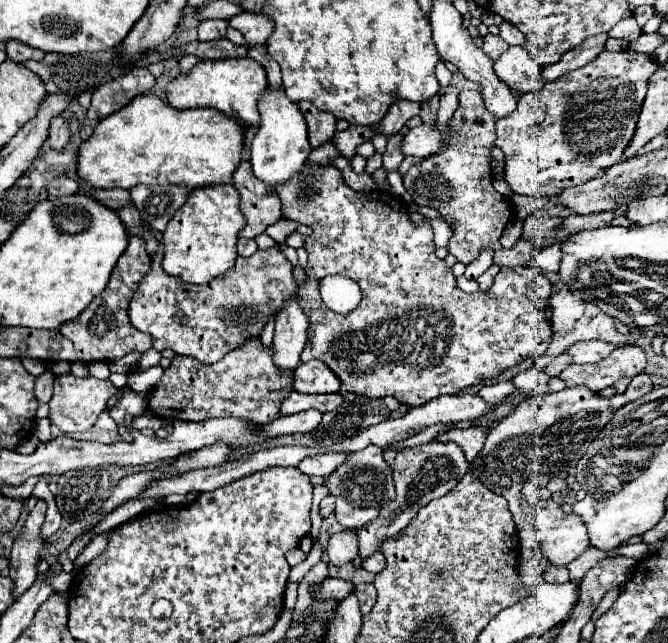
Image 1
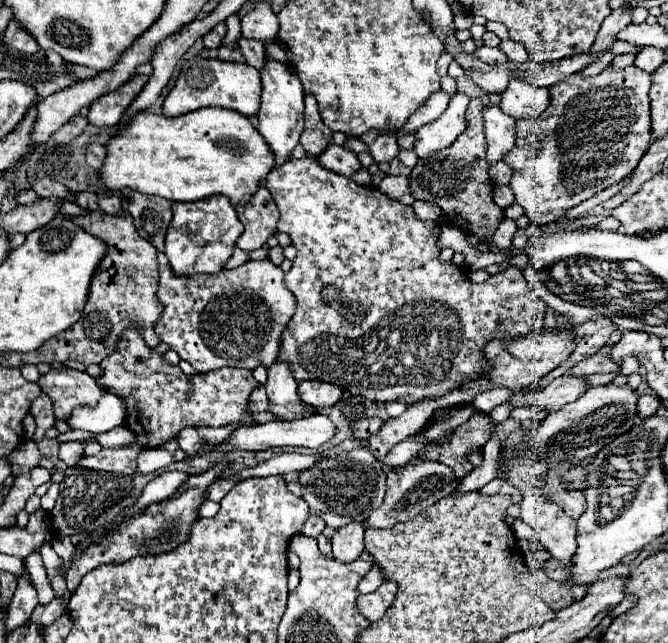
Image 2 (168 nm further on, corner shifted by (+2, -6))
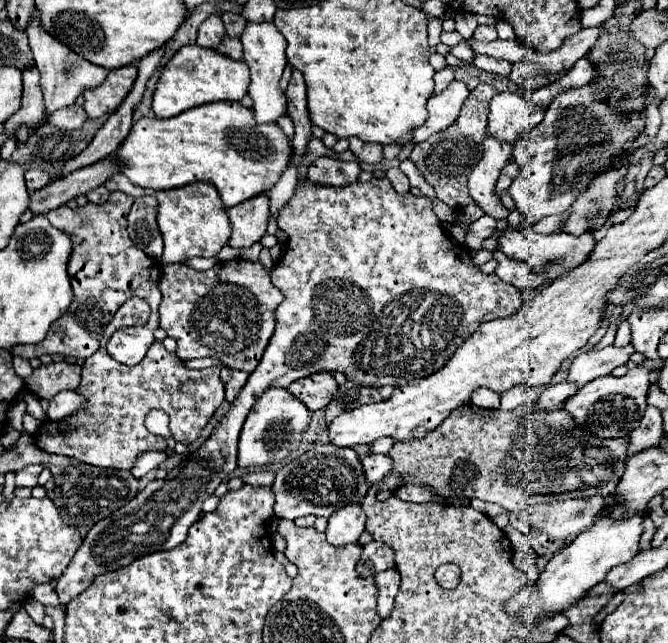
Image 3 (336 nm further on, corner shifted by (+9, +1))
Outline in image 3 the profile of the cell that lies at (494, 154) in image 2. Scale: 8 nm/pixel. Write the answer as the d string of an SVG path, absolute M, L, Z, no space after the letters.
M487 133L483 139L483 157L469 175L471 197L493 219L507 219L509 215L509 211L499 203L499 199L495 199L493 187L501 169L511 159L511 151L511 143L499 143L491 133Z

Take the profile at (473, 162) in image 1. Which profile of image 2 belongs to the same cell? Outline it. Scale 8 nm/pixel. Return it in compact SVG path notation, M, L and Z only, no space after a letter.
M486 94L482 98L474 98L466 110L468 128L460 134L460 138L454 140L454 144L450 144L448 148L442 148L430 154L428 158L418 160L416 168L410 174L410 190L418 200L426 200L440 206L454 226L460 226L466 234L474 234L482 238L484 242L490 244L492 250L496 250L496 246L492 244L492 236L504 214L492 200L494 184L488 174L488 166L484 158L486 136L484 136L482 110L494 104L500 104L500 94Z

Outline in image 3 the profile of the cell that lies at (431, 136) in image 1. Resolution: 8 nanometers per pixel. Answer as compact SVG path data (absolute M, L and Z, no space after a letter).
M453 81L443 93L429 97L427 101L429 119L423 125L413 129L413 141L421 143L427 137L447 129L459 117L459 111L467 95L469 95L469 89L461 81Z

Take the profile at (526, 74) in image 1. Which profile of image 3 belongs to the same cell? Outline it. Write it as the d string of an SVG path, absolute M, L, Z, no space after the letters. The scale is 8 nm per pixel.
M497 93L489 103L489 131L501 141L515 143L543 119L543 107L533 105L519 93Z

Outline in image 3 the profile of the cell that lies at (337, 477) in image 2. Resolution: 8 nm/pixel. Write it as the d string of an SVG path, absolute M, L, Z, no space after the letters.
M325 443L315 445L301 457L287 463L281 471L277 471L273 491L277 499L275 505L277 517L297 519L305 515L315 515L329 519L337 509L351 503L361 503L369 491L369 483L355 449Z

